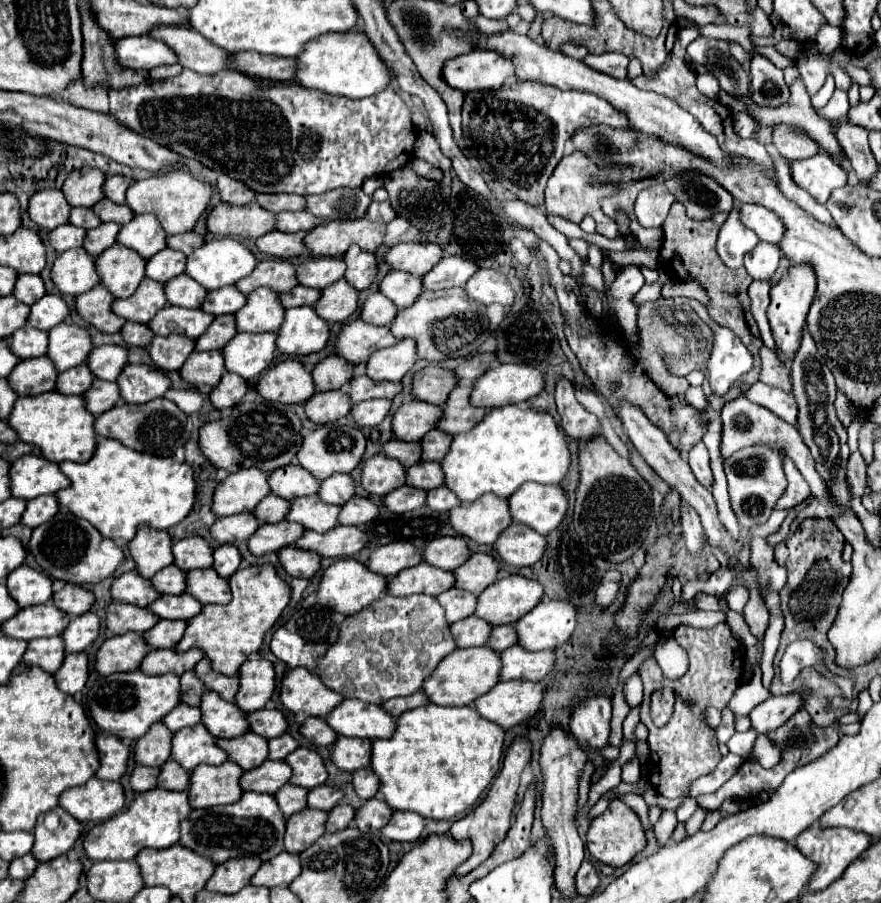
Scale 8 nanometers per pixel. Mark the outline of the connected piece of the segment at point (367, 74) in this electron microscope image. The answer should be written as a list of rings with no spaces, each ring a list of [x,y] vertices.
[[[325,33],[321,37],[315,37],[313,41],[307,41],[303,45],[303,51],[295,57],[297,69],[295,79],[305,89],[323,91],[329,95],[341,95],[349,99],[363,99],[371,97],[373,93],[379,93],[391,83],[389,71],[385,63],[377,57],[377,51],[373,49],[371,41],[365,37],[365,33]]]

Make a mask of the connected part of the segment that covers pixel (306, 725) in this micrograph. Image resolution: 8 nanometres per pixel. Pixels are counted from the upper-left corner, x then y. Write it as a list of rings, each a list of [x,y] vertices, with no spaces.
[[[323,717],[305,719],[301,725],[301,733],[305,739],[309,739],[317,747],[333,745],[333,741],[337,739],[337,733],[327,725],[327,721]]]

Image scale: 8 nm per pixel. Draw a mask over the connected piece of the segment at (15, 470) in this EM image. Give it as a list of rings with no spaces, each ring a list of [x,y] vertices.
[[[23,455],[11,465],[11,495],[21,499],[33,499],[39,495],[51,495],[69,487],[69,479],[61,473],[57,463],[43,457]]]

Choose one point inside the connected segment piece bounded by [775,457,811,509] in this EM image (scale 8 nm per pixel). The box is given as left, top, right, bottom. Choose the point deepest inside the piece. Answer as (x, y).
(798, 491)

